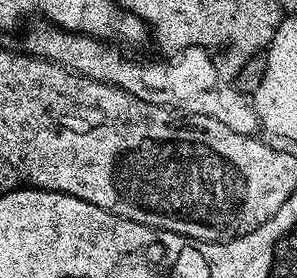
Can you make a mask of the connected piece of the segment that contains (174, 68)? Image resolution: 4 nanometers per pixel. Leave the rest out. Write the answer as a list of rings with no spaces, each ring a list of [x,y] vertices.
[[[30,23],[26,27],[21,48],[31,57],[51,61],[88,79],[115,85],[144,103],[152,103],[178,115],[216,119],[216,123],[224,123],[224,127],[232,127],[232,131],[247,137],[254,137],[259,132],[253,100],[218,74],[218,65],[210,58],[211,50],[203,49],[201,45],[187,44],[181,51],[167,56],[170,57],[167,61],[137,61],[126,54],[129,52],[113,44],[98,41],[83,33],[70,33],[58,25]]]

